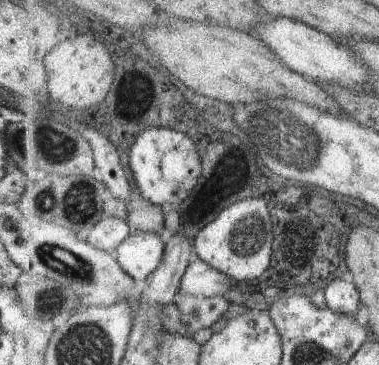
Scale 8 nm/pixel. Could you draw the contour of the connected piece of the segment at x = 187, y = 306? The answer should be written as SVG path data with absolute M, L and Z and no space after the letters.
M180 291L175 294L173 303L181 312L183 322L187 325L189 332L196 332L201 328L211 328L215 322L225 318L227 310L231 308L231 302L225 298L187 296Z

